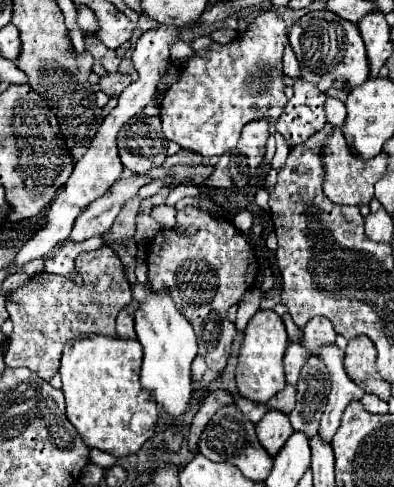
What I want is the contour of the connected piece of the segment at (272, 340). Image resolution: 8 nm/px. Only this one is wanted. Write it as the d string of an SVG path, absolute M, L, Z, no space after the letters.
M258 311L244 333L244 343L238 355L238 367L236 367L236 385L242 397L252 399L256 403L266 403L272 395L284 389L284 369L282 369L282 357L288 347L286 327L282 317L278 317L274 311Z

